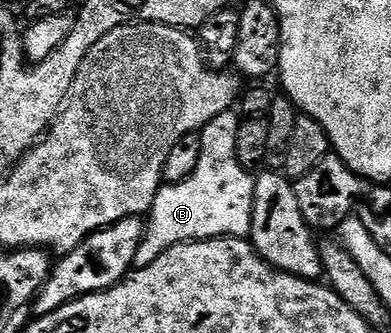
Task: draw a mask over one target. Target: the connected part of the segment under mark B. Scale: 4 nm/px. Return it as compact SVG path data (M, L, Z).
M229 109L214 117L214 121L199 132L202 157L198 161L198 169L194 169L186 181L161 186L154 197L154 205L146 216L144 239L138 245L137 268L150 265L150 261L158 261L166 249L179 243L251 236L256 181L253 172L243 167L236 156L236 138L241 122L241 116Z

